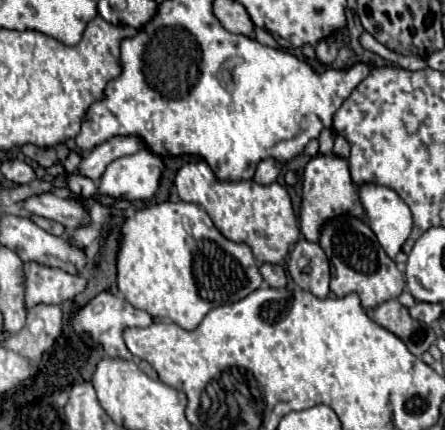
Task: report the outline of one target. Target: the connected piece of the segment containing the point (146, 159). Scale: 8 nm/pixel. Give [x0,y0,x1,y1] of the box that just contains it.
[99,149,165,201]

